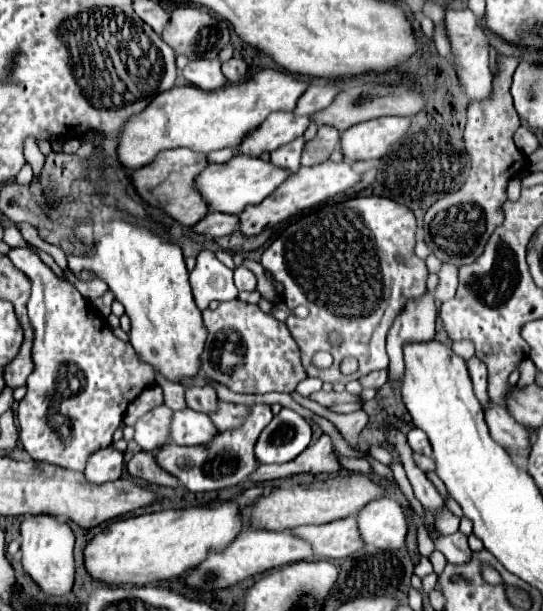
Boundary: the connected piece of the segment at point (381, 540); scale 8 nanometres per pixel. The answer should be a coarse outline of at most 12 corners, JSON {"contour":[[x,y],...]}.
{"contour":[[393,499],[357,513],[361,539],[379,549],[405,547],[405,511]]}

